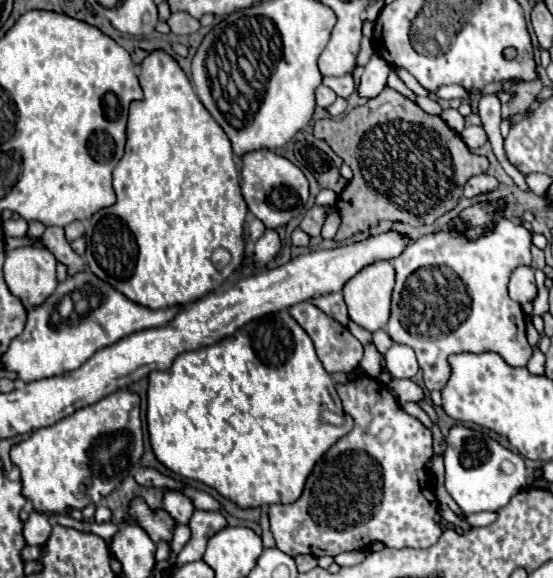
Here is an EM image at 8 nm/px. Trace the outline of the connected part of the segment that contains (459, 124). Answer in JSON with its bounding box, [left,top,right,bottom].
[441,108,463,132]

